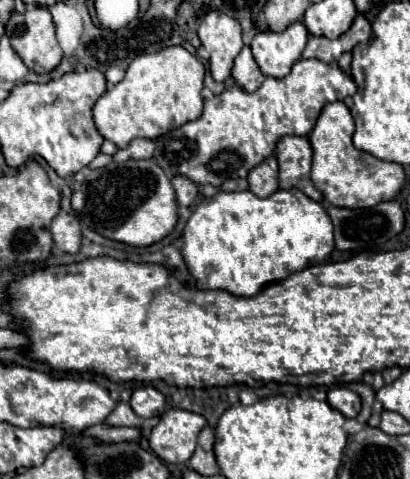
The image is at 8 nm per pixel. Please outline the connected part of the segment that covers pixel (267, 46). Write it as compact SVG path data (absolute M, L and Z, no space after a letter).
M302 21L288 25L284 31L258 31L250 43L252 55L268 77L284 77L302 57L308 43L308 29Z

